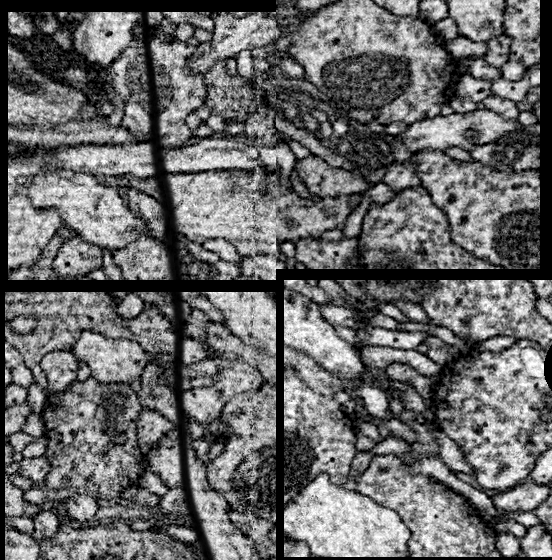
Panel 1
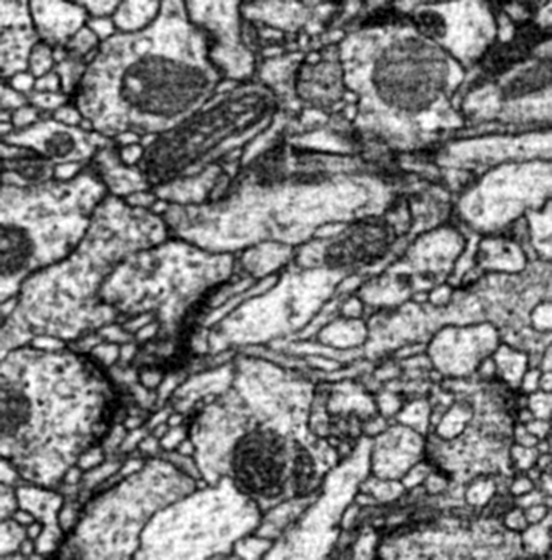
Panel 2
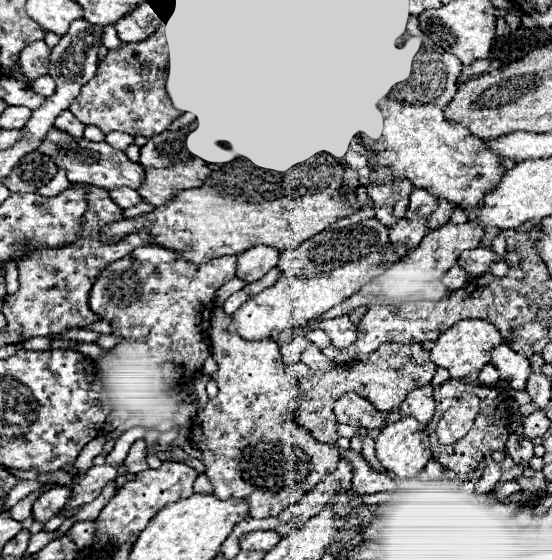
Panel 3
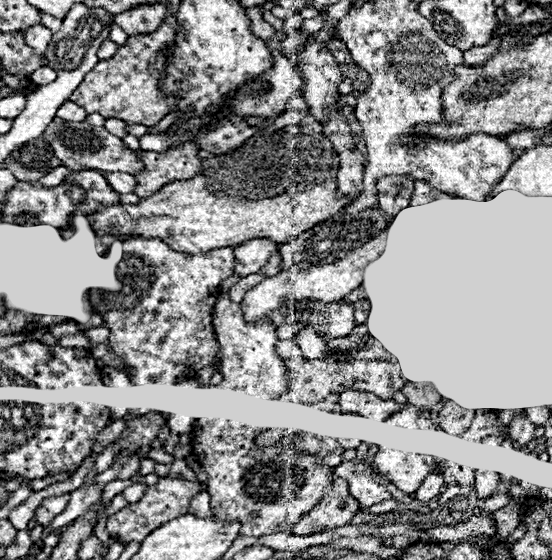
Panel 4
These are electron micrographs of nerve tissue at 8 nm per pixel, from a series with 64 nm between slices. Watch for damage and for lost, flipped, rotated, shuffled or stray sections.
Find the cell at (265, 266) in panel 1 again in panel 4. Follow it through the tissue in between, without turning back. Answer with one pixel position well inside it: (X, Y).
(250, 258)

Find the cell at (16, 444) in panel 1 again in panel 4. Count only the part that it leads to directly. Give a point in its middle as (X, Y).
(537, 414)

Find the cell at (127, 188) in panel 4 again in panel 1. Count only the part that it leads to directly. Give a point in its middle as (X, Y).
(381, 195)

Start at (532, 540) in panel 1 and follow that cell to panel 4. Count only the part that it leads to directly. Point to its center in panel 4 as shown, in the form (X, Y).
(5, 532)

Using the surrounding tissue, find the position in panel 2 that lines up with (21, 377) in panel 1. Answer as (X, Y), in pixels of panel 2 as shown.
(546, 368)

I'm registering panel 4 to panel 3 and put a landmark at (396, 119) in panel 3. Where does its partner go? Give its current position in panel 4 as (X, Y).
(398, 106)

